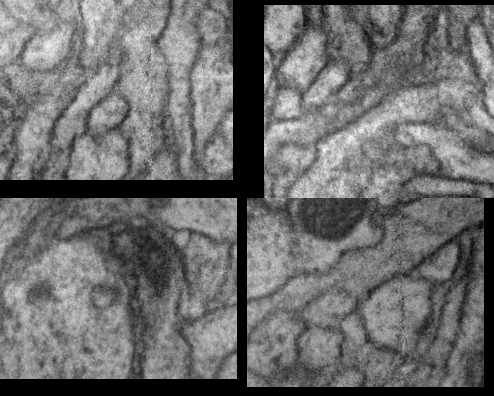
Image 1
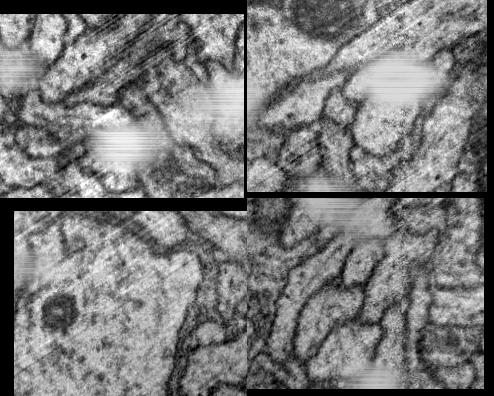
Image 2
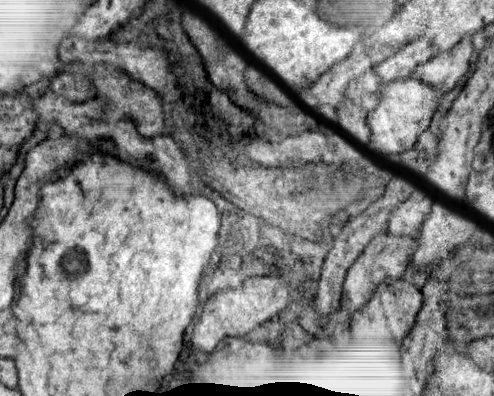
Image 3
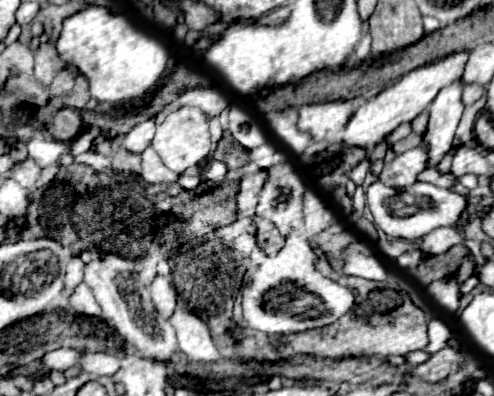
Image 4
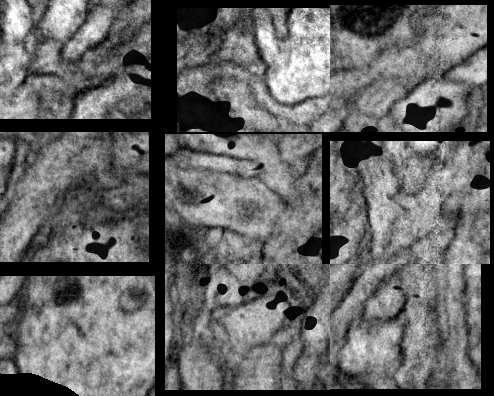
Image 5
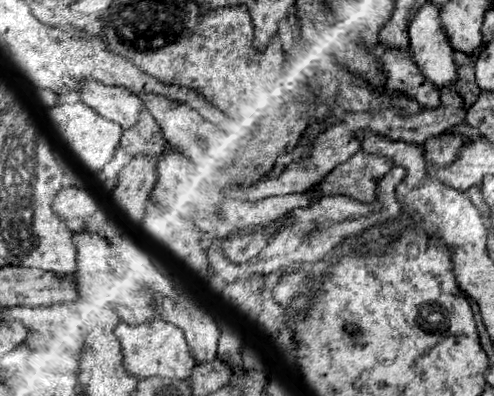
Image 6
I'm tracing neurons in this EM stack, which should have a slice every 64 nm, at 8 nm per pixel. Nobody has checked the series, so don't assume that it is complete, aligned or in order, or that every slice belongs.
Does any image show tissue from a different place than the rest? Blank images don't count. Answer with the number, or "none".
4

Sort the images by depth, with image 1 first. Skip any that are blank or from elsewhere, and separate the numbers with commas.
1, 5, 6, 2, 3

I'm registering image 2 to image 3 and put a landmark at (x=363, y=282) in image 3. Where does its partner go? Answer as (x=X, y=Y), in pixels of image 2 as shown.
(x=320, y=317)

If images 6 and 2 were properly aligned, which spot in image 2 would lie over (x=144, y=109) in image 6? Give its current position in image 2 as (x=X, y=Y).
(x=332, y=96)

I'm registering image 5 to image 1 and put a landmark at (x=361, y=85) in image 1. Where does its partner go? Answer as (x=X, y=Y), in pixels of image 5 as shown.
(x=119, y=42)

